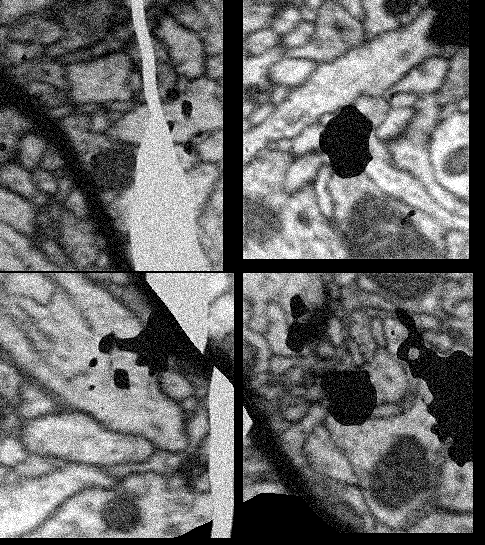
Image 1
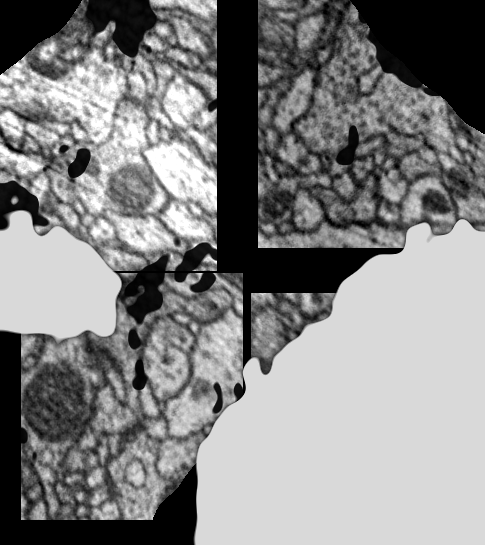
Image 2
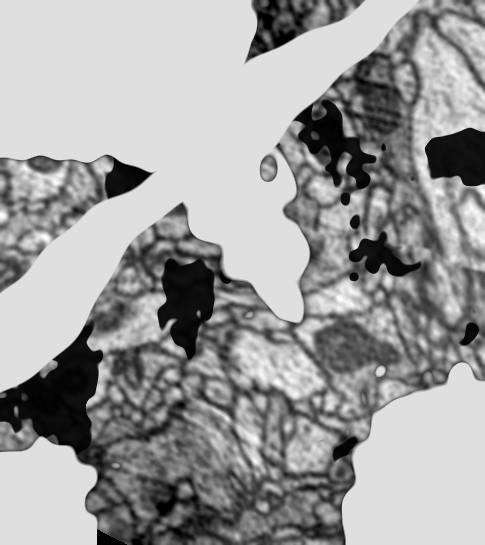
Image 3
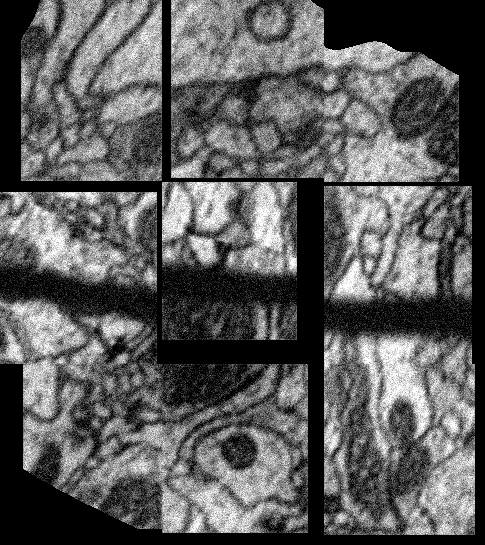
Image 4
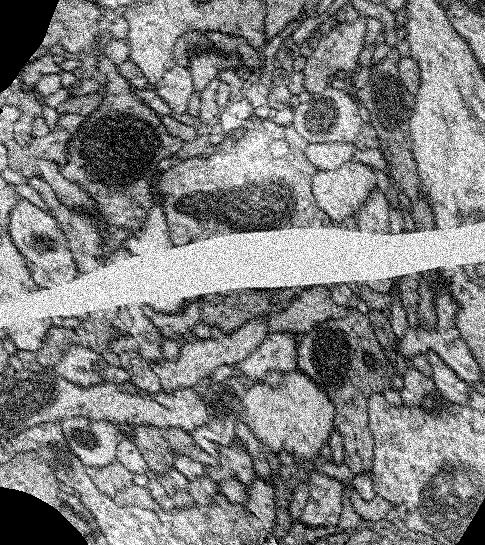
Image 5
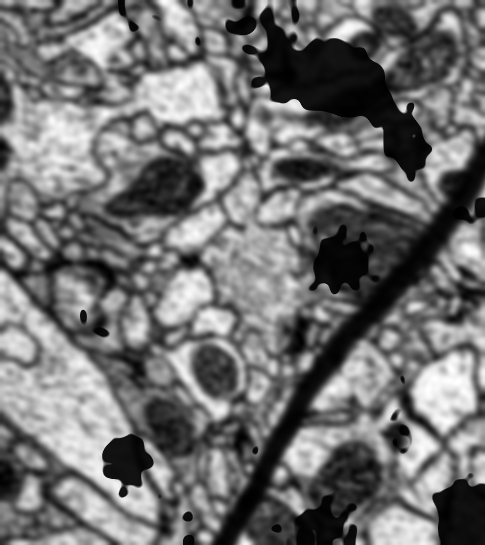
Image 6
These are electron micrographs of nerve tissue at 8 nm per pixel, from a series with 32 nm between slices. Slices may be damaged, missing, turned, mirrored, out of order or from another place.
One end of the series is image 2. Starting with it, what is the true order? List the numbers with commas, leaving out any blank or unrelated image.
2, 5, 1, 3, 6, 4

